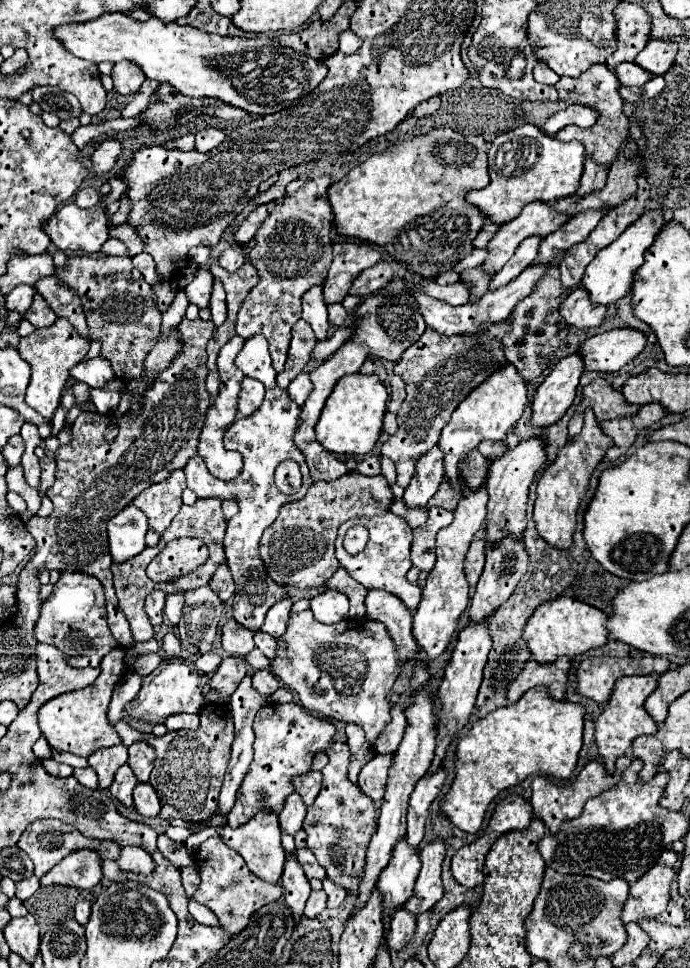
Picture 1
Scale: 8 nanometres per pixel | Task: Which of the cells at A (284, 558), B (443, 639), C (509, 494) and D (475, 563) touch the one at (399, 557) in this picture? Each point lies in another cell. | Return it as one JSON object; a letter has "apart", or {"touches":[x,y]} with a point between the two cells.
{"A":{"touches":[346,521]},"B":{"touches":[420,598]},"C":"apart","D":"apart"}

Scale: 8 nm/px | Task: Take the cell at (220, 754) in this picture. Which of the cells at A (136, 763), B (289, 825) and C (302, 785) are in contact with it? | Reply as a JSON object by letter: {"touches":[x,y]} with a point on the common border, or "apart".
{"A":{"touches":[153,751]},"B":"apart","C":"apart"}

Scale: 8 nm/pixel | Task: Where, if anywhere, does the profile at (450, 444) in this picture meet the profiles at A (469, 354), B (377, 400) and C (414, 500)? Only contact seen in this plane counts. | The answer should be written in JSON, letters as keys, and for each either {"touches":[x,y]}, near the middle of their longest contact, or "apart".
{"A":{"touches":[464,399]},"B":"apart","C":{"touches":[442,460]}}

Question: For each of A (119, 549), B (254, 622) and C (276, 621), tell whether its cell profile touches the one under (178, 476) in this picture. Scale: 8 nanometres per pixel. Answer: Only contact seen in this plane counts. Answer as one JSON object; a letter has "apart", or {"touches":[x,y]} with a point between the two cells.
{"A":{"touches":[143,513]},"B":{"touches":[185,478]},"C":"apart"}

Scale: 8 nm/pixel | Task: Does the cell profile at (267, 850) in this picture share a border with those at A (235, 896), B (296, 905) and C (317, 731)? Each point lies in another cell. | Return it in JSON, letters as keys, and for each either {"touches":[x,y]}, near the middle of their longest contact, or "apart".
{"A":{"touches":[239,855]},"B":{"touches":[282,869]},"C":{"touches":[251,818]}}

